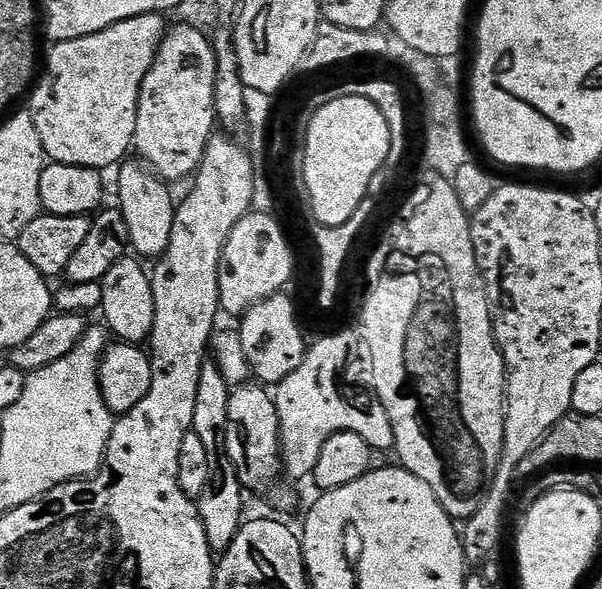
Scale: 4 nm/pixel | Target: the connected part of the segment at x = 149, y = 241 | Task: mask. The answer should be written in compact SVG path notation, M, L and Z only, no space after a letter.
M122 161L116 171L118 172L117 198L121 201L119 209L123 220L127 220L132 253L142 259L157 260L167 252L167 244L171 244L171 228L175 224L175 212L177 211L175 197L173 198L172 192L169 191L172 189L165 179L158 178L148 165L140 161L137 161L138 163L129 161Z

